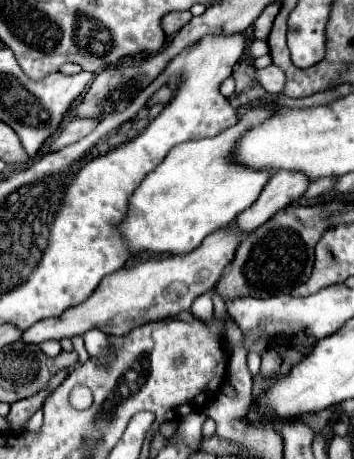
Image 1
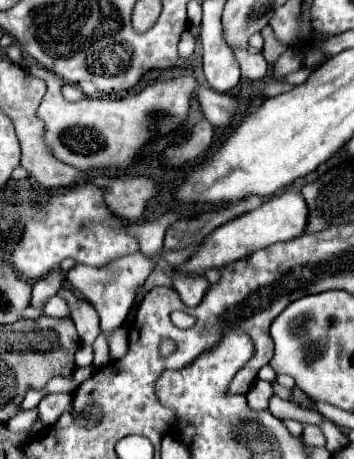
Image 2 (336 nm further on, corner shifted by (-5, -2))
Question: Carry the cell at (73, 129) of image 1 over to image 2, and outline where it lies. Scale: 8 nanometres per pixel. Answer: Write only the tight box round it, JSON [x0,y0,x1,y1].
[193,87,237,127]

